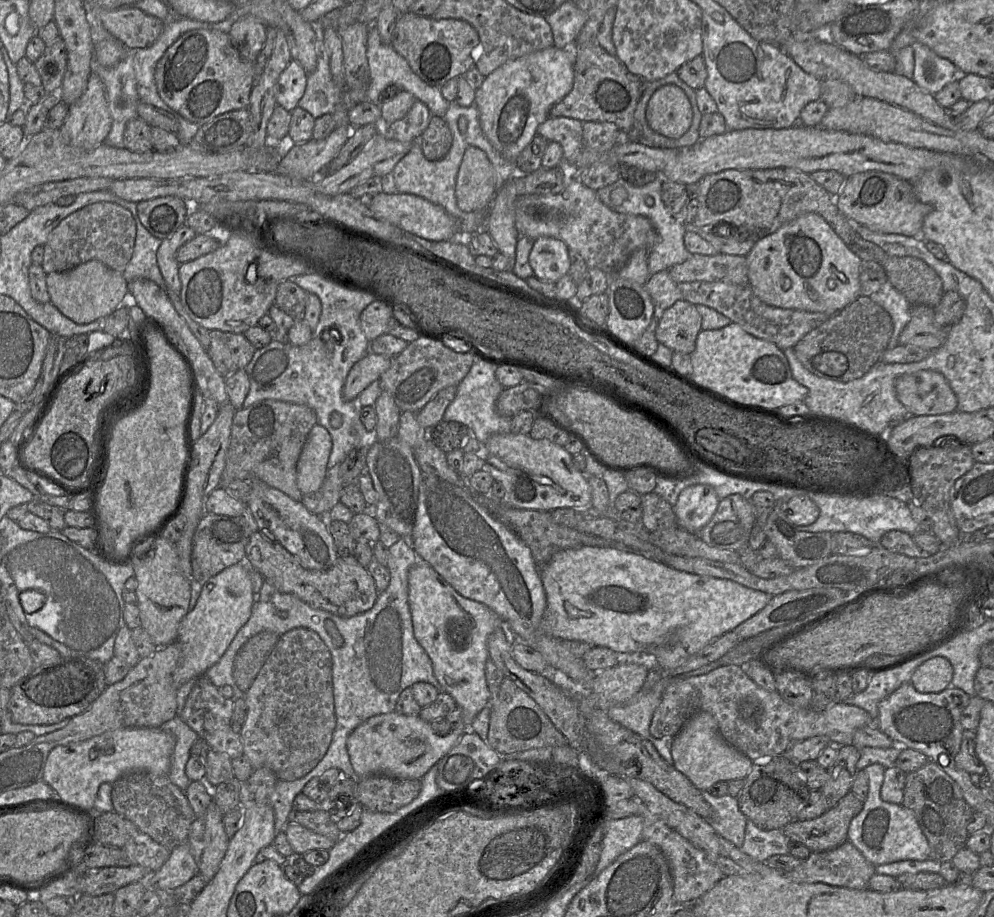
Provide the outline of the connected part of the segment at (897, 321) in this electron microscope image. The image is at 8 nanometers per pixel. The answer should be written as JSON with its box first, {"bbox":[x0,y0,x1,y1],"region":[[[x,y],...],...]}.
{"bbox":[870,280,912,348],"region":[[[887,280],[881,289],[870,296],[872,301],[882,306],[892,317],[894,329],[888,348],[899,346],[899,337],[911,318],[912,304]]]}

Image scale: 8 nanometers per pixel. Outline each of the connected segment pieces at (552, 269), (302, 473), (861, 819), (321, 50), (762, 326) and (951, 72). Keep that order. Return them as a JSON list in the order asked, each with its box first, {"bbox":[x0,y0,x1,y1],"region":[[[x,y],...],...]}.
[{"bbox":[529,236,569,283],"region":[[[542,236],[533,241],[529,264],[534,276],[542,282],[556,283],[568,274],[569,248],[561,240]]]},{"bbox":[297,425,332,495],"region":[[[314,425],[297,461],[297,486],[303,495],[320,491],[328,469],[332,439],[326,428]]]},{"bbox":[848,763,930,866],"region":[[[878,763],[863,769],[868,776],[869,791],[862,810],[850,822],[848,840],[875,866],[901,860],[927,860],[930,858],[930,847],[914,813],[902,804],[881,799],[885,770]]]},{"bbox":[298,37,344,118],"region":[[[321,37],[315,43],[317,66],[307,75],[307,85],[298,107],[309,112],[313,118],[332,114],[342,100],[344,88],[338,86],[330,71],[330,56]]]},{"bbox":[678,281,831,350],"region":[[[695,281],[678,283],[682,299],[694,305],[705,305],[723,314],[745,331],[784,350],[794,347],[808,332],[826,322],[831,316],[822,312],[773,307],[755,296],[750,285],[734,285],[724,282]]]},{"bbox":[912,42,959,96],"region":[[[915,42],[912,47],[915,61],[912,80],[921,89],[934,96],[959,77],[958,68],[950,60],[938,56],[922,43]]]}]

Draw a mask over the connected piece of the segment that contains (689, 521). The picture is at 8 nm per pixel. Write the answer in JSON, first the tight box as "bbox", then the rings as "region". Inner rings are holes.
{"bbox":[673,484,720,533],"region":[[[696,484],[685,488],[673,507],[676,524],[690,532],[698,533],[714,516],[720,498],[709,485]]]}

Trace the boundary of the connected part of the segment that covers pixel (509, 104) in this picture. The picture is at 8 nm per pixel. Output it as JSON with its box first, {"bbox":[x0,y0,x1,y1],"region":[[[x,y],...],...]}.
{"bbox":[475,46,574,161],"region":[[[551,46],[542,50],[538,50],[527,55],[509,60],[491,72],[485,77],[482,85],[475,90],[475,106],[479,111],[479,121],[481,129],[492,144],[492,146],[508,161],[516,161],[521,151],[532,141],[537,134],[537,127],[549,117],[550,108],[561,101],[572,89],[574,81],[574,52],[571,49],[560,49],[556,46]]]}

